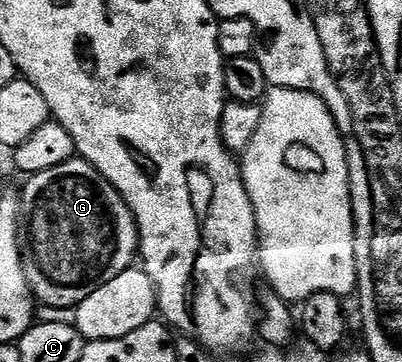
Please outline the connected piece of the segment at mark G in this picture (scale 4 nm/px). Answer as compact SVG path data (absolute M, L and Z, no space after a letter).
M73 157L54 169L31 176L22 190L22 203L32 214L32 255L40 271L52 283L35 284L34 295L46 307L70 307L86 301L106 281L114 281L118 273L133 266L132 258L138 255L136 222L126 201L90 164L79 157Z

